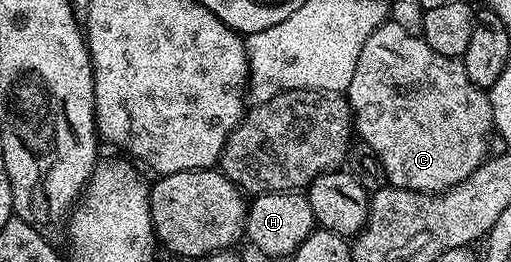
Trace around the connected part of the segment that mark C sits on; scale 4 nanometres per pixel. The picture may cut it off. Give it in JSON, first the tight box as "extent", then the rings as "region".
{"extent":[347,20,494,193],"region":[[[386,20],[363,43],[347,96],[353,108],[356,136],[379,155],[388,184],[418,189],[420,193],[445,192],[473,174],[488,158],[489,133],[491,137],[494,132],[488,92],[468,78],[464,60],[431,51],[424,37],[407,35],[391,20]]]}

